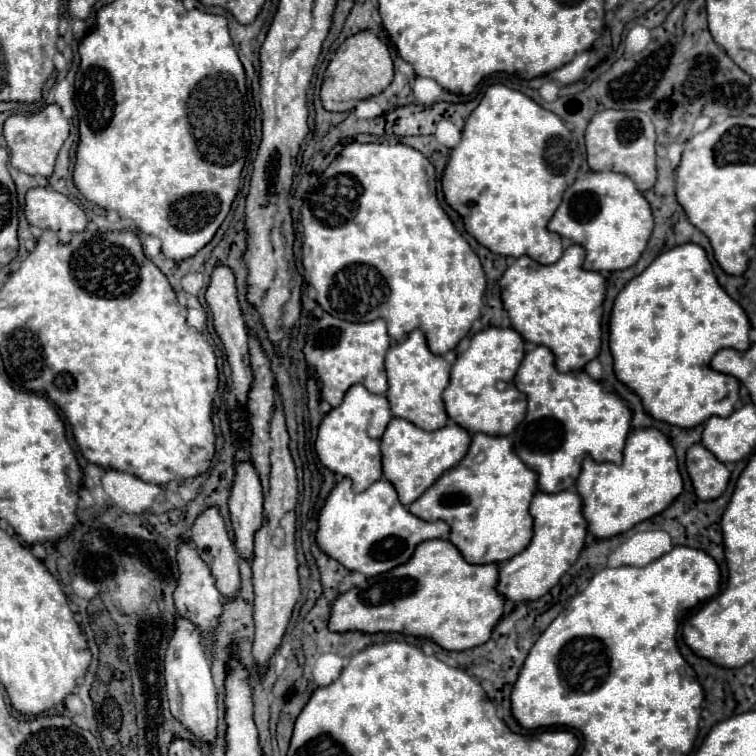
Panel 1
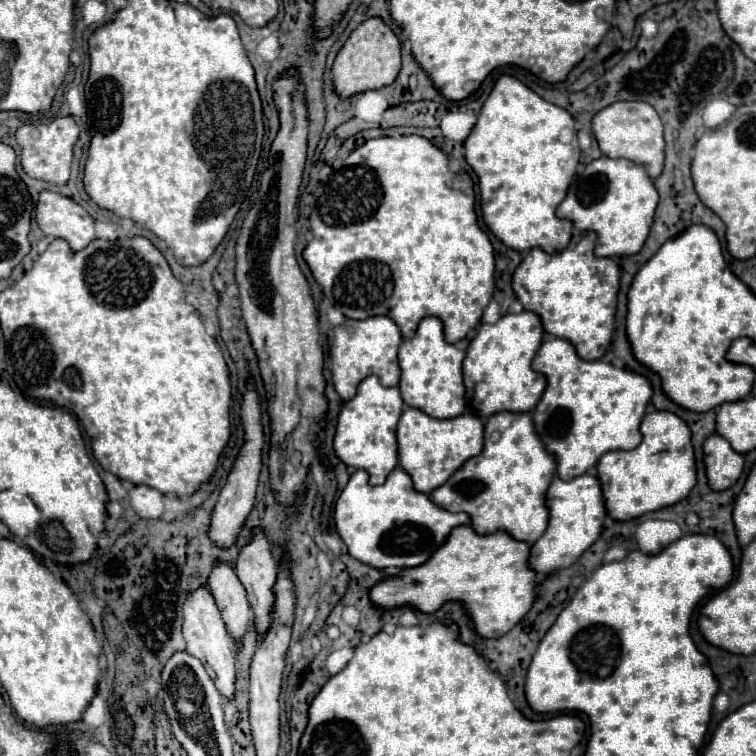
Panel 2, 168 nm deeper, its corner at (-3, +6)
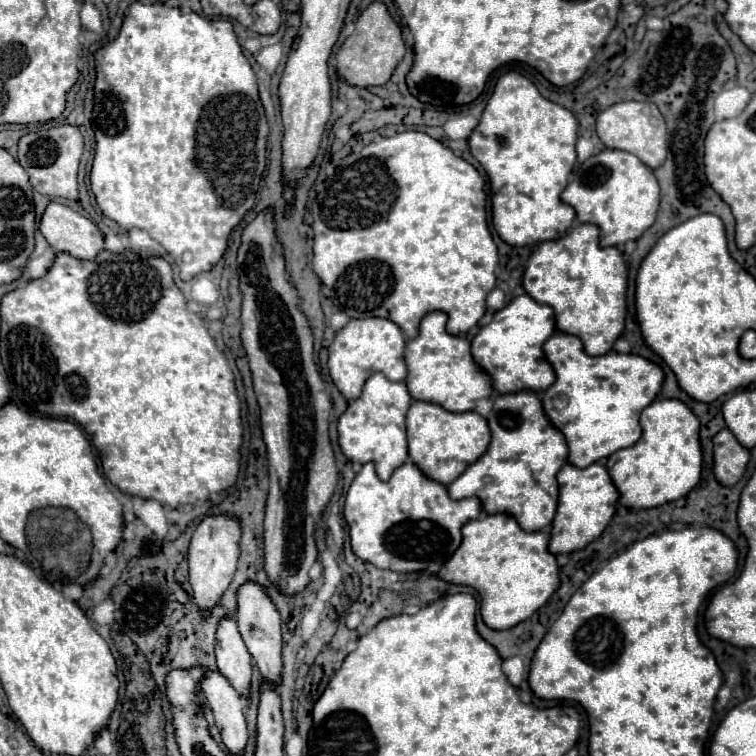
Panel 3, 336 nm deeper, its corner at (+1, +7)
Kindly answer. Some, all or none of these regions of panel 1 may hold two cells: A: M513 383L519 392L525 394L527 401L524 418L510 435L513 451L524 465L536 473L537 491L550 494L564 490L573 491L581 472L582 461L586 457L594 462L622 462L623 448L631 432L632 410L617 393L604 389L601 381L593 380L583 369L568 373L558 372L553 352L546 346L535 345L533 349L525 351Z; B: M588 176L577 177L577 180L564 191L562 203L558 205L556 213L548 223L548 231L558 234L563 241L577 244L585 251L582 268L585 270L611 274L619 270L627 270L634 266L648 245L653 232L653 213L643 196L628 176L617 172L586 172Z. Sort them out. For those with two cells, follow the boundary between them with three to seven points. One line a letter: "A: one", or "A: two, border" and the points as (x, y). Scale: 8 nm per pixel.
A: one
B: one

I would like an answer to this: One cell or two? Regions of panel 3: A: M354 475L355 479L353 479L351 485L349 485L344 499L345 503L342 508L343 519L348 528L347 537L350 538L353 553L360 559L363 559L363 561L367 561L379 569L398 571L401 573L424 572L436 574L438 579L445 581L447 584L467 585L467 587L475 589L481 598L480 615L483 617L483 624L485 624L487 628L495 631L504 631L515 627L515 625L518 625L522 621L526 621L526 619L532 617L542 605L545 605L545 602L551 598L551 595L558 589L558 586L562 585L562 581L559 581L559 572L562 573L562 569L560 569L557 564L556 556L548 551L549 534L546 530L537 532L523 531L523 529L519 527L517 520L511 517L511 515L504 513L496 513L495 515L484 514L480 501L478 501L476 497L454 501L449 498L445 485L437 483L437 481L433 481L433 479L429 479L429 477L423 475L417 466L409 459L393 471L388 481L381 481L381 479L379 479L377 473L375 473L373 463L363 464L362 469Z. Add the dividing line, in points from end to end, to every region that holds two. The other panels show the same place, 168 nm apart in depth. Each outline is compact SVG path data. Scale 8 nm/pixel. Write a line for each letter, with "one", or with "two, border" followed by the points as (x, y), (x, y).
A: two, border (483, 514), (477, 518), (472, 518), (460, 529), (461, 539), (459, 544), (436, 573)

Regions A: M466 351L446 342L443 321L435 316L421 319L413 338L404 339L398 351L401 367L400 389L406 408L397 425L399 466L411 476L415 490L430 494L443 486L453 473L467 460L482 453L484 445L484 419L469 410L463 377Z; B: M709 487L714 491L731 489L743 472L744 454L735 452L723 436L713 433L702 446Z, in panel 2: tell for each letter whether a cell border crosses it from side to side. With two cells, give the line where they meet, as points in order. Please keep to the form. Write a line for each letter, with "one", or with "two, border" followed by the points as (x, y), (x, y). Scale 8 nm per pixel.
A: two, border (406, 407), (418, 407), (428, 415), (438, 418), (454, 417), (468, 410)
B: one

